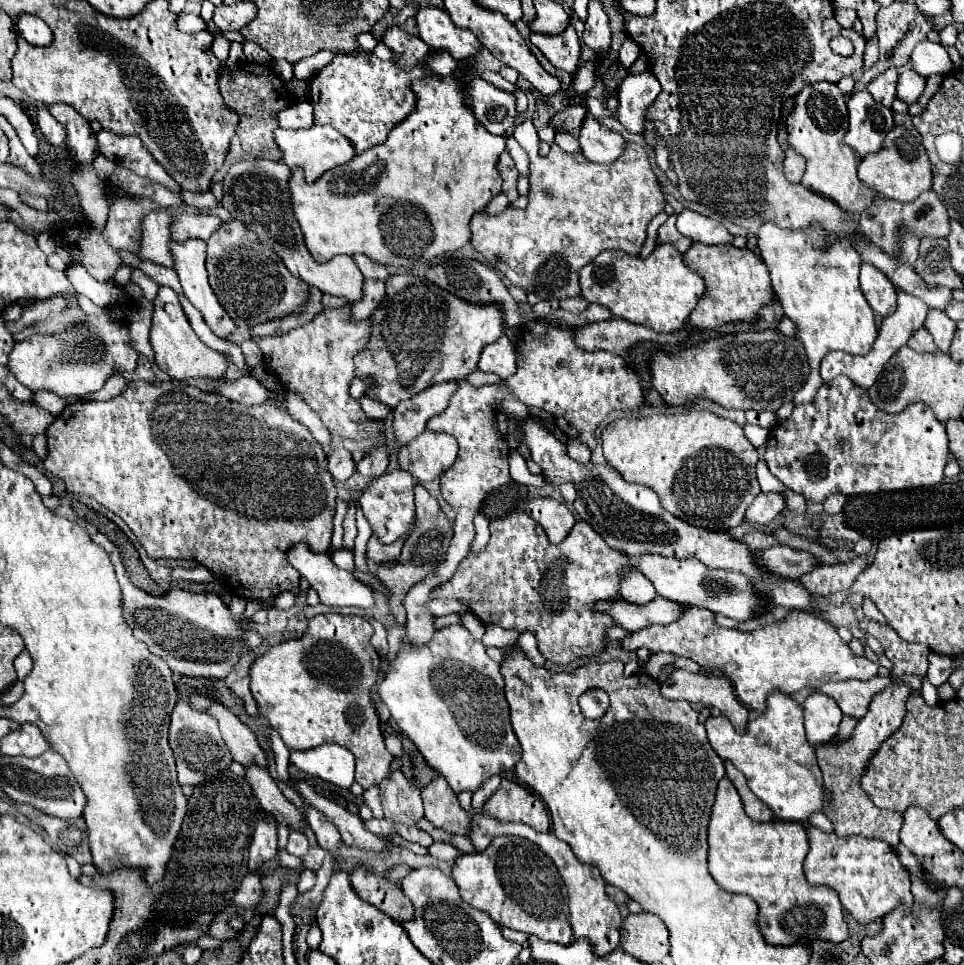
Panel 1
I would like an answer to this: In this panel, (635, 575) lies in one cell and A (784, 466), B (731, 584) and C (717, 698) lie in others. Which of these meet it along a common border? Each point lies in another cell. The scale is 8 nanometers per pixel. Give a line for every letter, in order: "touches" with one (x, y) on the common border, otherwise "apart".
A: apart
B: touches (647, 578)
C: apart

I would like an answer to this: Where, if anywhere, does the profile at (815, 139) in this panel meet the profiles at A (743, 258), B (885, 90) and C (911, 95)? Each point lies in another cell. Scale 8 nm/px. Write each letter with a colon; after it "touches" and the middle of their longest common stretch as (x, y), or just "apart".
A: apart
B: apart
C: apart

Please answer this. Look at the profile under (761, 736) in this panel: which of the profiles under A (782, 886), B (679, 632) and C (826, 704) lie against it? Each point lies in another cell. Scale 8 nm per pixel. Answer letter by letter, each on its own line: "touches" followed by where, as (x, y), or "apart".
A: touches (790, 821)
B: touches (768, 695)
C: touches (804, 728)

